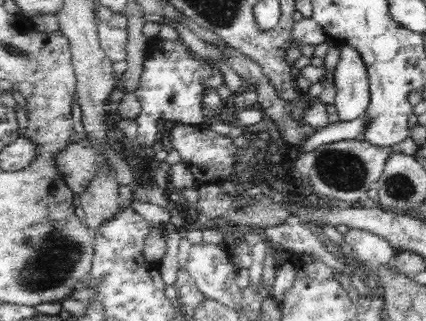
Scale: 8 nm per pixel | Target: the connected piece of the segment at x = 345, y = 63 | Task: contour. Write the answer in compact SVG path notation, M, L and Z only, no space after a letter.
M340 45L340 59L335 67L334 106L341 121L365 116L370 103L370 83L361 56L349 46Z

